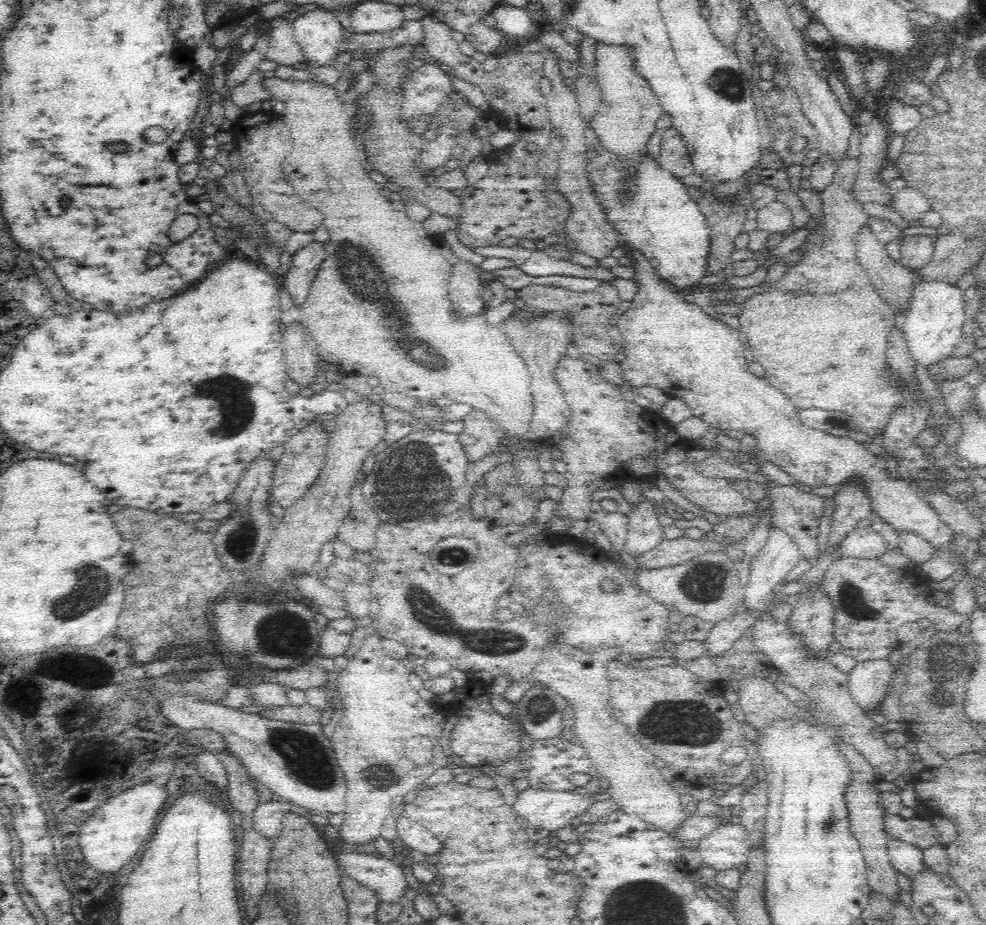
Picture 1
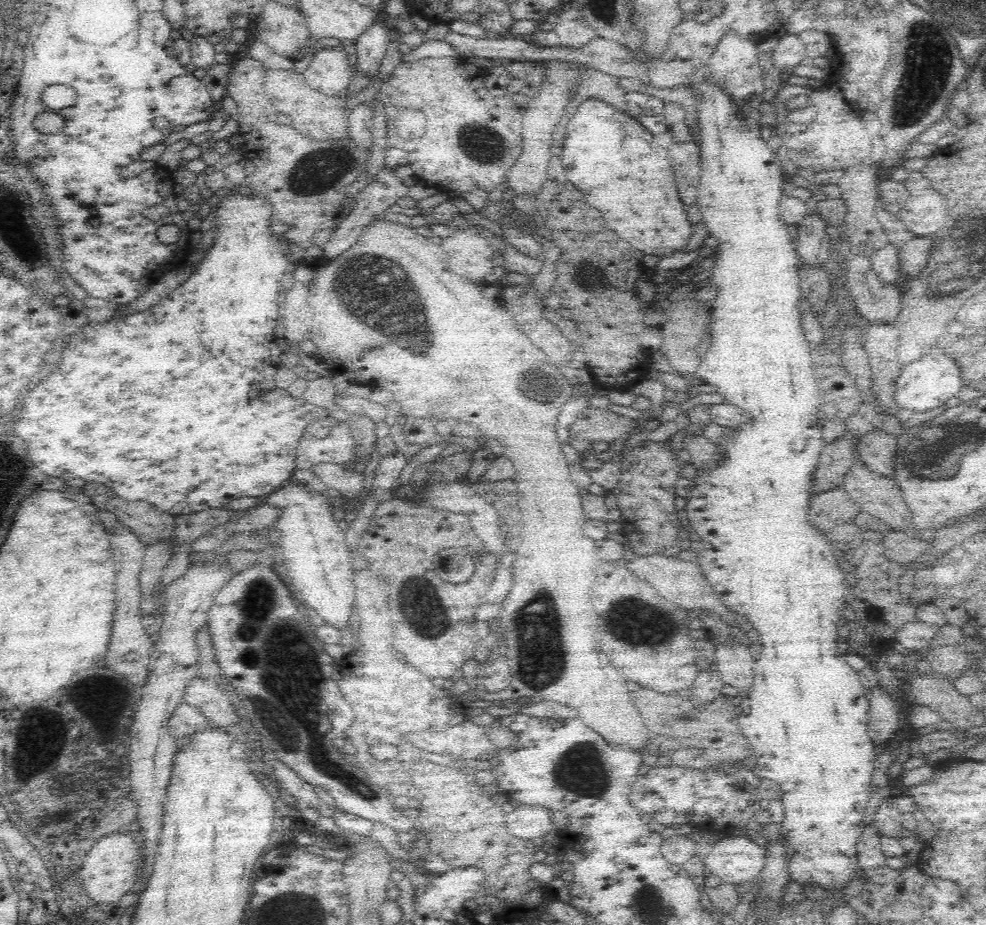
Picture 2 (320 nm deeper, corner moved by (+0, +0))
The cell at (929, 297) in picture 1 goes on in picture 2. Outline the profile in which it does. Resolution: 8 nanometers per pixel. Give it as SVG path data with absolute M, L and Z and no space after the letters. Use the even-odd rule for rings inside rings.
M936 346L932 347L932 352L928 356L918 358L918 362L912 362L908 364L908 368L901 369L895 384L894 403L899 410L924 413L939 407L946 410L948 408L946 403L952 398L957 398L960 388L962 388L960 368L942 348Z

